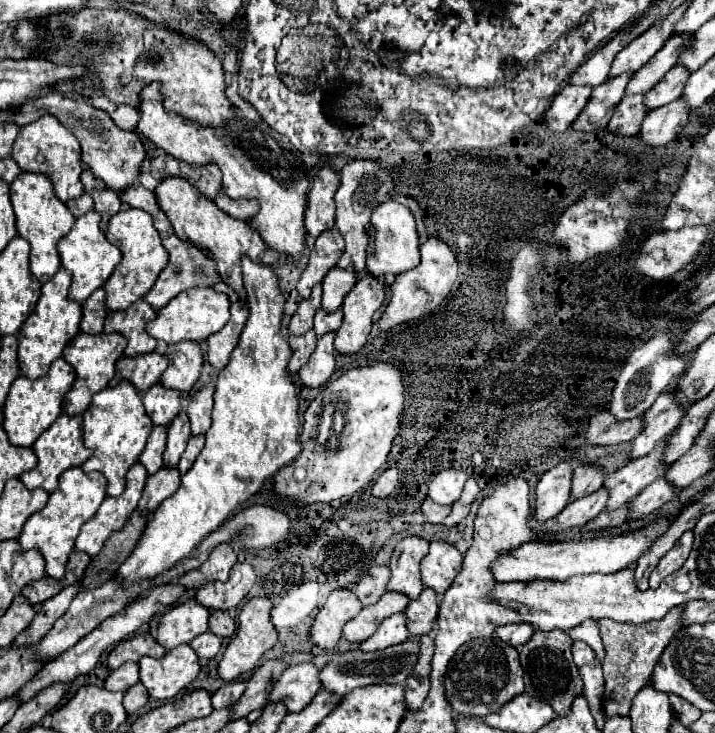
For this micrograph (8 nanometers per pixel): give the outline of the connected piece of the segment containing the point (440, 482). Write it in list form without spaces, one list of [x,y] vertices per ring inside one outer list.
[[[456,469],[440,471],[428,485],[428,497],[440,505],[452,505],[460,497],[466,479],[468,477],[464,471]]]

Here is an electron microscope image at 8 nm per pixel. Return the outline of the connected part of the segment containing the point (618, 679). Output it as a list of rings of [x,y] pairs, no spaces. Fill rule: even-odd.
[[[678,605],[678,609],[670,609],[670,613],[666,613],[666,617],[662,617],[662,621],[646,621],[646,623],[638,623],[638,625],[600,619],[600,635],[602,635],[604,647],[606,647],[606,659],[604,659],[604,679],[606,679],[604,713],[606,715],[612,717],[612,715],[630,713],[632,699],[650,679],[654,661],[658,661],[664,647],[682,629],[684,609],[686,609],[686,605]]]

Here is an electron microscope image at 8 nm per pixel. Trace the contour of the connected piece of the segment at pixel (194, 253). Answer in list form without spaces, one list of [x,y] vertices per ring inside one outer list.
[[[168,235],[162,243],[164,243],[166,251],[170,253],[170,261],[168,261],[168,265],[162,269],[162,273],[160,273],[160,277],[156,279],[154,287],[152,287],[152,289],[146,293],[146,297],[144,297],[154,309],[166,307],[168,301],[172,301],[172,299],[174,299],[178,293],[182,293],[182,291],[188,291],[188,289],[192,289],[192,287],[212,287],[212,285],[216,285],[216,283],[222,281],[222,277],[220,277],[218,271],[216,271],[216,261],[214,261],[206,251],[202,251],[200,247],[196,247],[196,245],[192,245],[192,243],[186,243],[186,241],[178,239],[176,235]]]

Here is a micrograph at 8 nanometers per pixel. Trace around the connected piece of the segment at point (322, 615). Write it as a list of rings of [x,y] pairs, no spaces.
[[[336,589],[320,609],[310,629],[312,641],[322,649],[334,649],[342,639],[342,627],[362,611],[362,603],[350,589]]]

